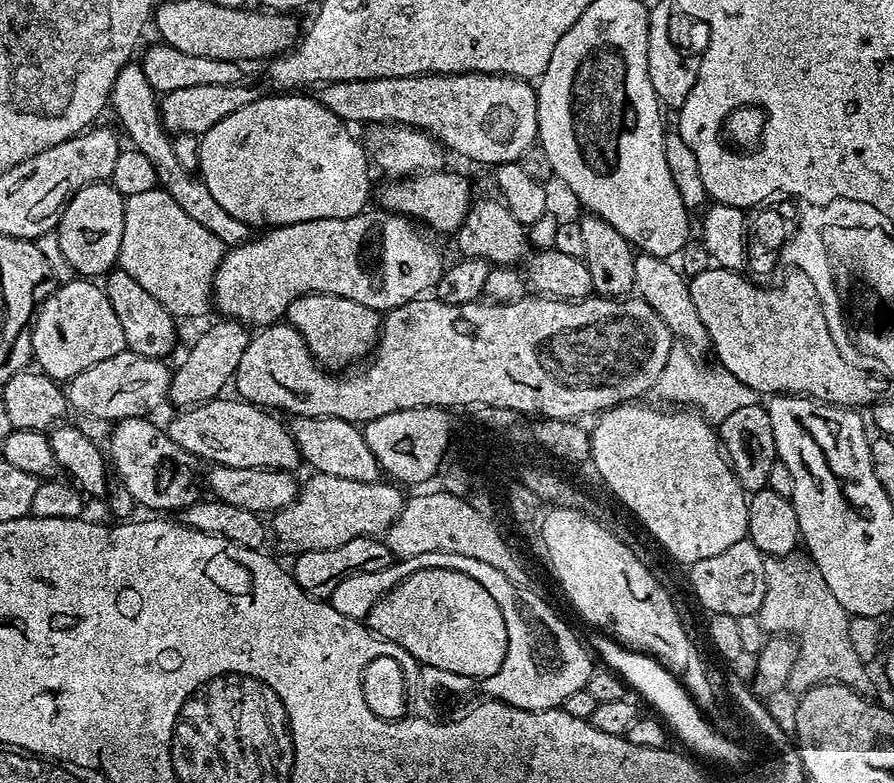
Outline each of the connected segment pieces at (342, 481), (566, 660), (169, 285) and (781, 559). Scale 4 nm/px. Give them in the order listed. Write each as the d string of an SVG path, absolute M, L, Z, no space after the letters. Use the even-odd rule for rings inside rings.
M316 472L305 484L303 481L296 500L271 517L270 528L291 554L342 546L342 542L359 536L379 537L387 533L404 509L406 496L399 490L392 482L350 482L350 478L334 478L334 474Z
M435 552L418 554L405 560L397 559L386 566L386 570L355 572L353 576L340 580L330 593L330 602L334 610L338 610L338 614L346 614L346 618L351 620L363 621L374 604L391 588L403 582L408 575L426 570L427 567L461 571L474 578L490 592L502 612L506 634L509 635L508 656L496 674L482 680L485 697L501 700L503 704L522 710L545 712L563 706L567 696L588 686L594 656L586 647L585 641L580 641L572 633L571 626L560 620L559 614L538 593L531 592L524 584L515 584L510 578L506 578L506 574L502 574L502 570L494 570L494 566L478 562L478 558L462 558L462 554Z
M157 186L146 190L146 194L134 194L124 201L124 225L122 226L122 246L120 247L120 258L118 261L119 271L130 274L146 294L153 298L158 298L167 312L171 312L173 317L192 316L195 312L200 312L204 307L209 307L212 295L212 279L216 273L216 268L220 265L226 245L206 226L198 226L170 194L166 194L163 188Z
M807 555L770 556L765 559L764 597L758 619L765 633L790 634L796 646L792 684L801 694L821 682L845 684L861 694L868 694L871 690L872 680L864 669L867 668L865 661L854 654L854 646L850 642L850 617L838 598L830 594L830 586L826 586L818 566Z

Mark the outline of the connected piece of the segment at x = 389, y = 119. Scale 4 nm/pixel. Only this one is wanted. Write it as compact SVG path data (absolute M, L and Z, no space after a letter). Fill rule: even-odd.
M458 72L455 76L429 74L343 80L319 85L314 95L340 120L353 125L386 123L419 128L447 151L449 148L476 164L499 166L519 161L527 148L538 140L536 88L519 76Z

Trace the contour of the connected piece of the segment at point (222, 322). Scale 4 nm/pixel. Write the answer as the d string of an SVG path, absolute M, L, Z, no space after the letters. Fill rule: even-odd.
M227 318L217 319L217 324L212 324L196 341L192 344L192 349L184 356L184 361L172 372L172 381L168 387L169 401L173 401L177 405L177 409L183 410L193 404L205 404L207 400L215 400L221 395L220 392L224 387L229 387L230 381L235 377L238 370L238 361L242 358L242 354L246 350L250 339L250 332L245 325L238 320L230 320Z

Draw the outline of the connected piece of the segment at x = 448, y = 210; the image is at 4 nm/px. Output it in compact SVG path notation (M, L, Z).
M429 170L403 178L389 179L388 185L380 192L379 207L402 216L410 216L421 225L427 226L433 233L455 233L466 218L474 193L466 177L459 176L456 172L444 171Z

